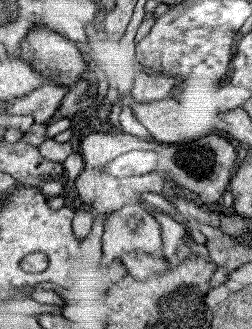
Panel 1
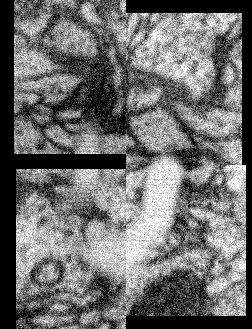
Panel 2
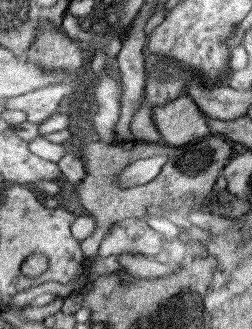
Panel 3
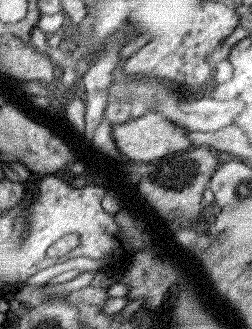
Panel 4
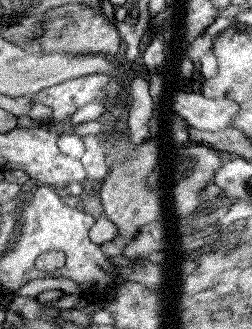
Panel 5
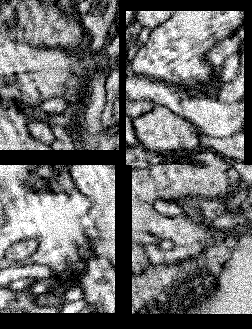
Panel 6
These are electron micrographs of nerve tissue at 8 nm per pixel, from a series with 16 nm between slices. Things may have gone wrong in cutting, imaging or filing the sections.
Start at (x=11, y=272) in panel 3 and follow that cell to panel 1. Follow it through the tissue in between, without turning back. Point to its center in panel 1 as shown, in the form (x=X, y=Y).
(x=25, y=225)

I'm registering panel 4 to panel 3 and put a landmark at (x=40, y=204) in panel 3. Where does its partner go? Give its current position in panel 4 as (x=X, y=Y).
(x=70, y=188)

